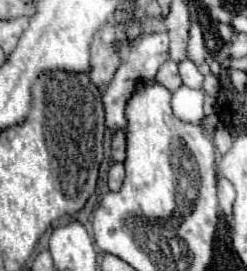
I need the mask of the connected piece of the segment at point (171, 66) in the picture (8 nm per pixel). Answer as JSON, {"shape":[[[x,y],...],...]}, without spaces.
{"shape":[[[167,59],[167,63],[163,63],[155,75],[155,83],[161,83],[163,87],[167,87],[171,93],[175,89],[179,89],[181,85],[181,77],[179,77],[179,71],[177,71],[177,63]]]}

